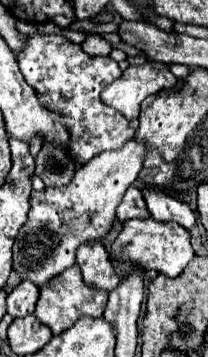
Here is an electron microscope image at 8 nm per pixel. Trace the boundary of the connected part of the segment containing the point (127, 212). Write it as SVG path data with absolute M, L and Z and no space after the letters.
M130 185L130 189L126 189L124 199L116 209L116 217L118 217L118 221L128 221L128 219L134 219L134 217L138 217L138 219L148 217L148 209L144 205L142 193L136 185Z

